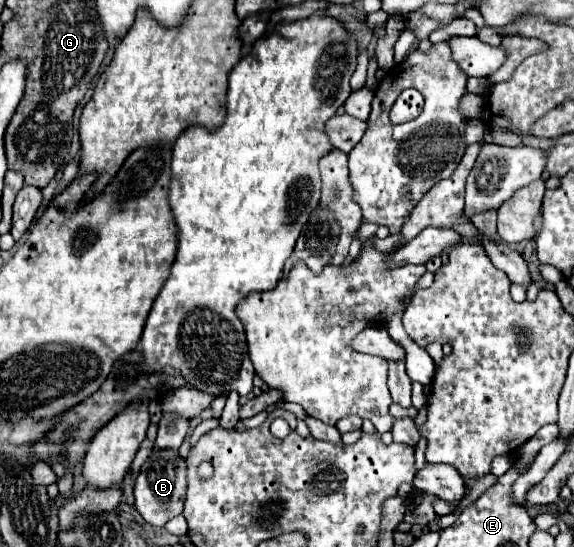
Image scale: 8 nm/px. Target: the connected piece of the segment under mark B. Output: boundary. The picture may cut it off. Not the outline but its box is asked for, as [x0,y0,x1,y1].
[135,448,187,526]

